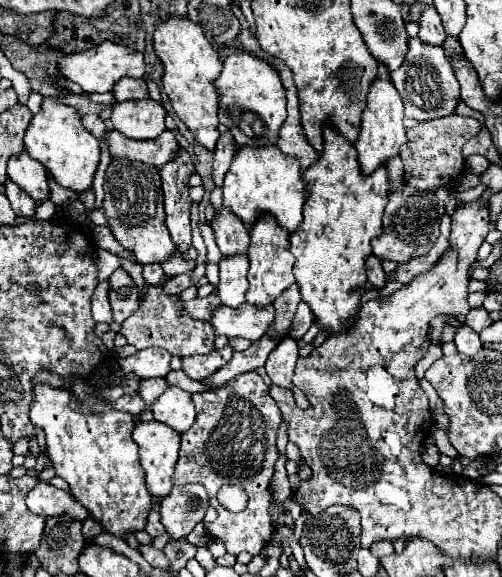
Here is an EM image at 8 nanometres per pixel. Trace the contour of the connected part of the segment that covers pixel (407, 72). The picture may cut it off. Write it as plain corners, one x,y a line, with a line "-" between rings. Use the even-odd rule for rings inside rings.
419,37
409,39
407,59
397,71
391,73
391,83
405,103
405,117
415,121
429,121
451,115
455,111
455,105
459,103
459,83
451,69
451,63
445,59
443,49
423,45

